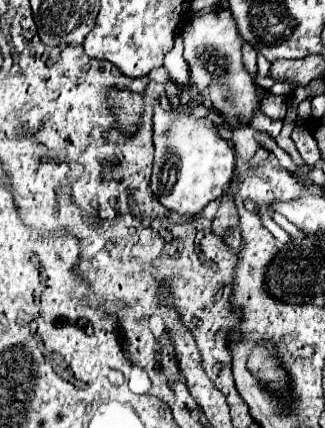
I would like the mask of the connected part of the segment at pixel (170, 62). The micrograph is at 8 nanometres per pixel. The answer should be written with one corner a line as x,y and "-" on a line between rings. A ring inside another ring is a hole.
176,36
176,42
174,42
174,48
168,52
168,56
164,56
164,68
168,70
170,74
170,80
184,88
184,90
190,90
190,76
188,76
188,62
184,60
182,56
182,38

